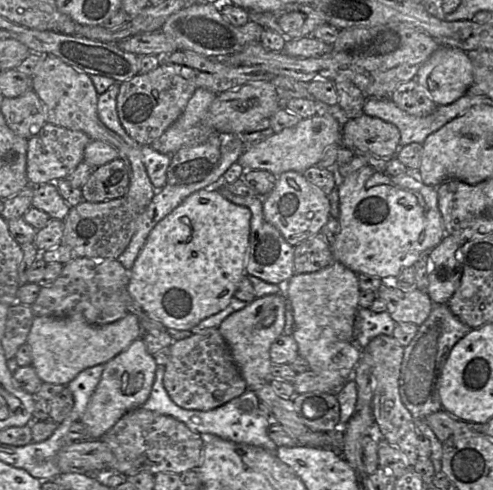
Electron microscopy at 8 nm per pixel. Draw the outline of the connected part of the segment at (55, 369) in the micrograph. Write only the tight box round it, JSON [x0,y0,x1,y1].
[26,313,142,386]

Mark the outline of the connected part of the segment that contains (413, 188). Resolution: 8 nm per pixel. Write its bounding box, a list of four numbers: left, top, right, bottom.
[332,165,446,279]

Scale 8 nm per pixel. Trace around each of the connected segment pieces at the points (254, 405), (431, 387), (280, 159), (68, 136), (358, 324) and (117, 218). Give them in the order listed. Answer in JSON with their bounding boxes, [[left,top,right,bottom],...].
[[141,365,278,453],[399,304,472,473],[238,114,342,176],[26,123,91,185],[355,308,397,349],[60,197,140,259]]

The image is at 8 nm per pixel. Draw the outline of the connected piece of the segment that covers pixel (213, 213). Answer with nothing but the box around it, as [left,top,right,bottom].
[127,185,251,330]

